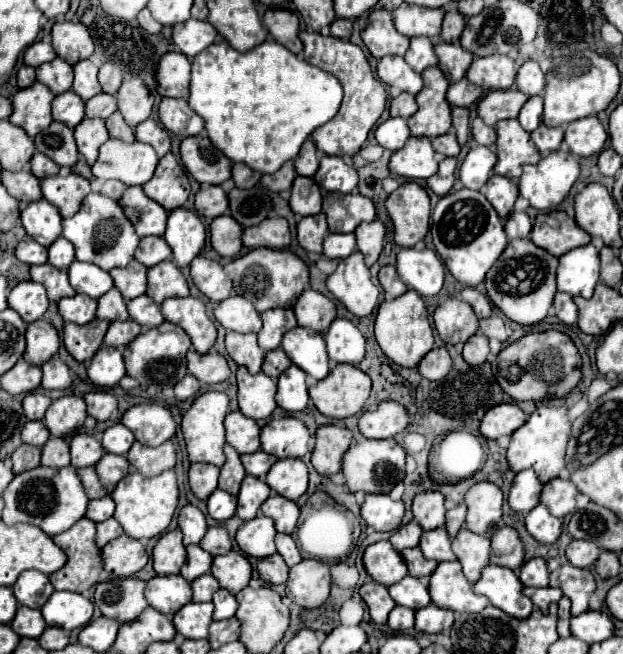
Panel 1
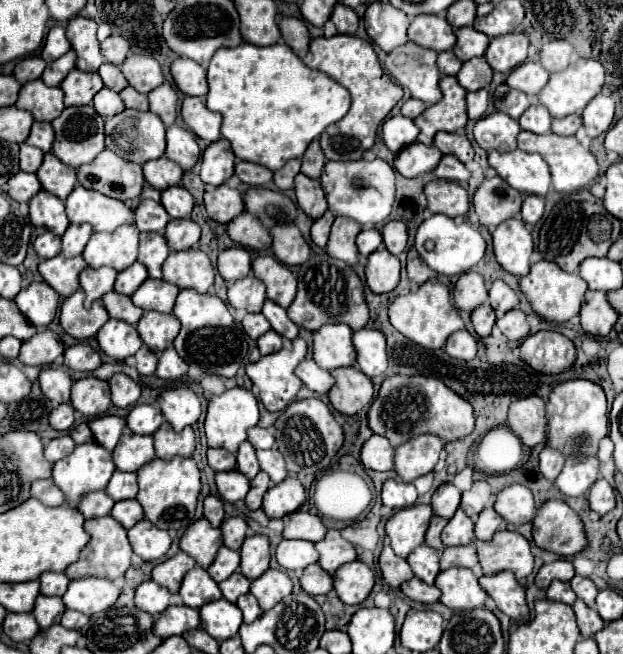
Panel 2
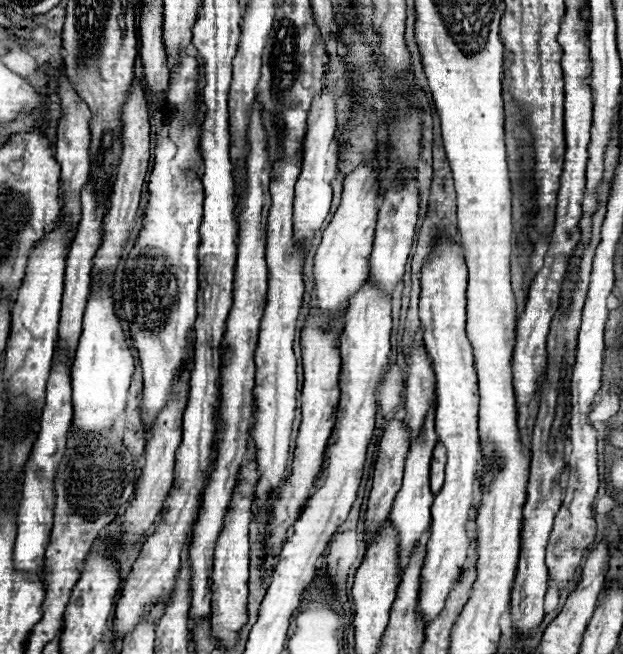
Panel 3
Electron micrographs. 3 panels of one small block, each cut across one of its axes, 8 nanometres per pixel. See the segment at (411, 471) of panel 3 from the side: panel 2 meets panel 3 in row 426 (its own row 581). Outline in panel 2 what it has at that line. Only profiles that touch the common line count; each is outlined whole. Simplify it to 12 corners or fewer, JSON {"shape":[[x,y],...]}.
{"shape":[[426,544],[408,556],[414,576],[434,584],[440,552]]}

